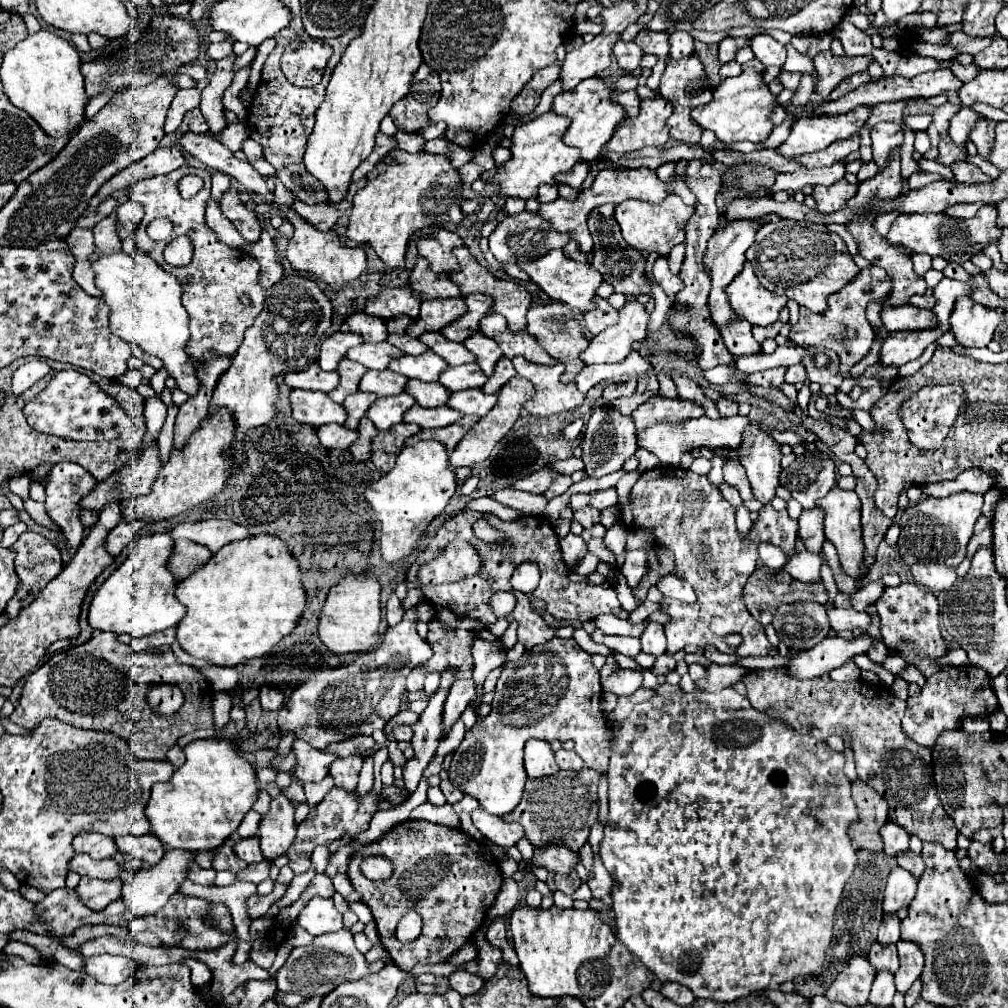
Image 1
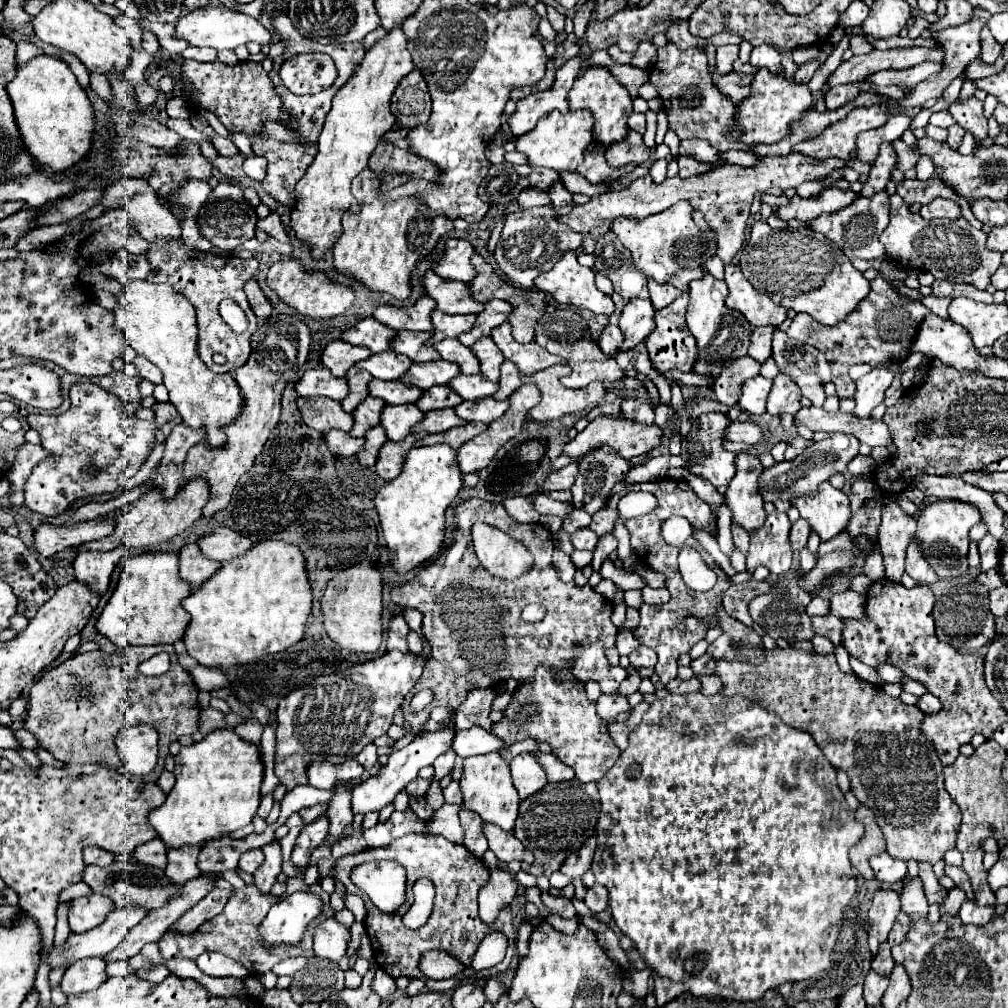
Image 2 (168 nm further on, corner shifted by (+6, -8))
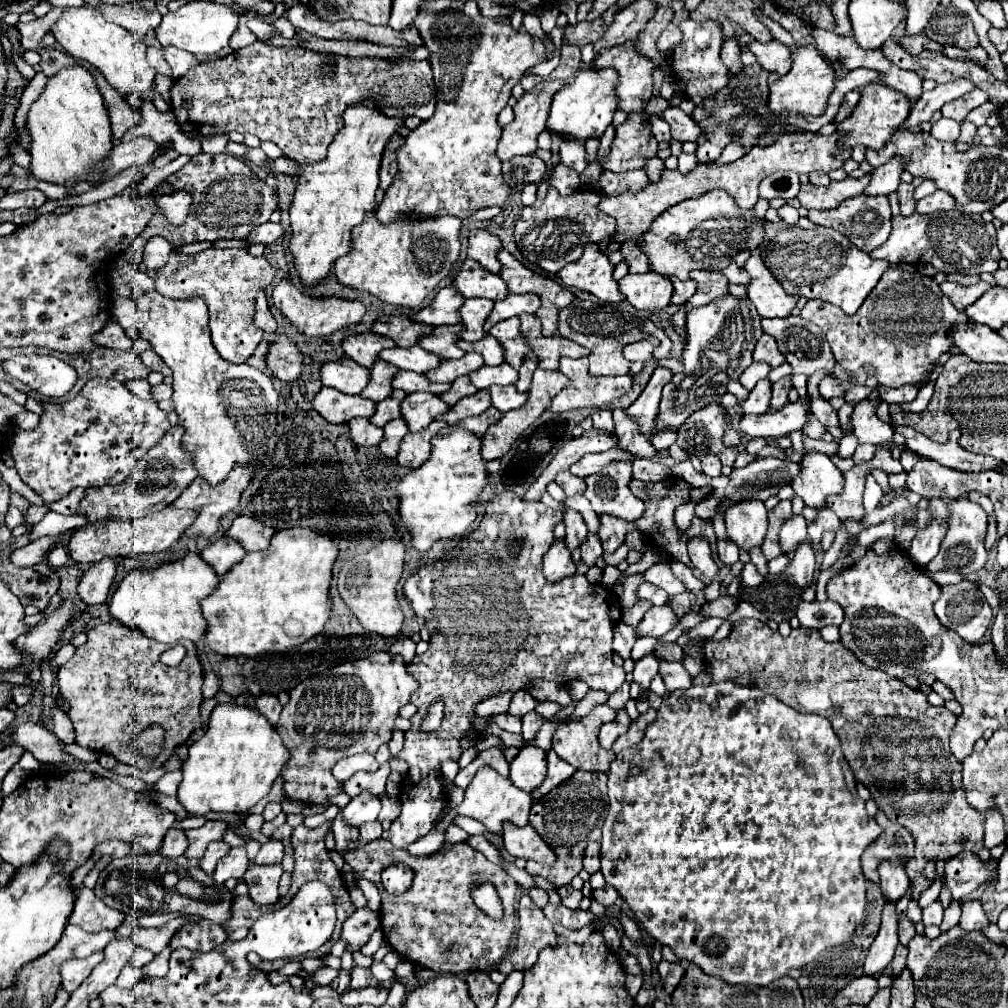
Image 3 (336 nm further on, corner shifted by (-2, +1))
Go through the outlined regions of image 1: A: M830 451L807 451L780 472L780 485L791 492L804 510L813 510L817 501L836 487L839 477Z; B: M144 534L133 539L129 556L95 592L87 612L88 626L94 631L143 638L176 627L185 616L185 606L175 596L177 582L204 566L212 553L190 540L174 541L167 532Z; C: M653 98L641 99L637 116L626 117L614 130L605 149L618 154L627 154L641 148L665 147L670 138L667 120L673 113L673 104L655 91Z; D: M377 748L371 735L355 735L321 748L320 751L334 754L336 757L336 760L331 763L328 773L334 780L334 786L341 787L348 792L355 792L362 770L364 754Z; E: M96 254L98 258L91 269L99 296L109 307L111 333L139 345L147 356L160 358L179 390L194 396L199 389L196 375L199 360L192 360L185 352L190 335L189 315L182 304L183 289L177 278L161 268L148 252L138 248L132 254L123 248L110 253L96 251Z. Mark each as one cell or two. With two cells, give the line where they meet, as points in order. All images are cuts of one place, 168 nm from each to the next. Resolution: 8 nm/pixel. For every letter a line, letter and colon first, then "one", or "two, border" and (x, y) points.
A: one
B: two, border (174, 541), (172, 551), (165, 559), (165, 565), (177, 580)
C: one
D: two, border (363, 755), (356, 752), (336, 757)
E: one

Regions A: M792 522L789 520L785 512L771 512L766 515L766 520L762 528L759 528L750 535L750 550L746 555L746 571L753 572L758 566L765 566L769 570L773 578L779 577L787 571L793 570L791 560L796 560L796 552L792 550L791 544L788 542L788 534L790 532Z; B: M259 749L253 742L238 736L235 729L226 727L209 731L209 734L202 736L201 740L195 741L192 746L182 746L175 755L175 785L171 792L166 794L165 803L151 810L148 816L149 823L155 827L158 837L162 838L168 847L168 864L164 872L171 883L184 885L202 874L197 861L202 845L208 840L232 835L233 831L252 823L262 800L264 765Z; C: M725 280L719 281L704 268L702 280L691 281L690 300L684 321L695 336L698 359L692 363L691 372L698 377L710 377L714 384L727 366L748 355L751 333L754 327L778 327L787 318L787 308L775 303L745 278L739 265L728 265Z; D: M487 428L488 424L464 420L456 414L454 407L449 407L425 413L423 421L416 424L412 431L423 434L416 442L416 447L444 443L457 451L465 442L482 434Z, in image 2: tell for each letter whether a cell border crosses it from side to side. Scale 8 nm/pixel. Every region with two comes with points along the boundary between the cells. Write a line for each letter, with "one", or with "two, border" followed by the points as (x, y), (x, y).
A: one
B: two, border (201, 845), (196, 843), (168, 847)
C: two, border (724, 280), (728, 289), (725, 304), (737, 310), (753, 327)
D: two, border (468, 422), (451, 427), (445, 431), (423, 434)

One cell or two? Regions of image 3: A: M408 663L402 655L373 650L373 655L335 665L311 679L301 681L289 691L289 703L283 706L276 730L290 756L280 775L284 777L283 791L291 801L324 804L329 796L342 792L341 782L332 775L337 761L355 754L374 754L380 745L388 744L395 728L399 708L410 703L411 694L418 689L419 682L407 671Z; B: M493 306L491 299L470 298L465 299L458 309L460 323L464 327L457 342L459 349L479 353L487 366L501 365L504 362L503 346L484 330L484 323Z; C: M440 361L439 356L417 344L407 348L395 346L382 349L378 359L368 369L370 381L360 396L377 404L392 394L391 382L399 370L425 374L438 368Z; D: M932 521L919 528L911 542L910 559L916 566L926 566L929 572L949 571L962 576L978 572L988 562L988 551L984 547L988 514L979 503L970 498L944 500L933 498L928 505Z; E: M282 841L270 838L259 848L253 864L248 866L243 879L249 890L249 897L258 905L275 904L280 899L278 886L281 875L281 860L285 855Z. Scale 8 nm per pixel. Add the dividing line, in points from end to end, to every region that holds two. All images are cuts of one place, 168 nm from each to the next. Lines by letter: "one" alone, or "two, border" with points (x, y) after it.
A: one
B: two, border (487, 335), (471, 341), (463, 338), (460, 339)
C: two, border (378, 359), (386, 360), (399, 369)
D: two, border (947, 501), (945, 503), (947, 520), (944, 536), (940, 541), (938, 550), (926, 566)
E: two, border (252, 864), (266, 864), (280, 864)

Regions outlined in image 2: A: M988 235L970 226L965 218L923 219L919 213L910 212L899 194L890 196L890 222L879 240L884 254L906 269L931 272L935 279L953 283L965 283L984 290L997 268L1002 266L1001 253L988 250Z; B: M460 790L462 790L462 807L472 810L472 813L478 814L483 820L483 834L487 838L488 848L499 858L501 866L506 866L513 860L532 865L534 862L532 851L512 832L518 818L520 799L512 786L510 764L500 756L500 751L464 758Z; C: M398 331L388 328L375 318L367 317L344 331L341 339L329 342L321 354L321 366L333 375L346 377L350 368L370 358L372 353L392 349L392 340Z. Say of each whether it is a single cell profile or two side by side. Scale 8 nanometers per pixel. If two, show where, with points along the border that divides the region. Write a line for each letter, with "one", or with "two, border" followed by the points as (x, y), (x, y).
A: one
B: two, border (484, 823), (491, 822), (505, 830), (511, 831)
C: two, border (341, 339), (355, 345), (362, 345), (371, 353)

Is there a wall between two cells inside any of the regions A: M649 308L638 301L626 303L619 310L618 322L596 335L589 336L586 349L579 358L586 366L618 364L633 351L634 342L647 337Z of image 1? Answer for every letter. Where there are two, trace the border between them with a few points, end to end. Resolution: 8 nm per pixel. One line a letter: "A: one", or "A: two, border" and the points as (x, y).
A: one

